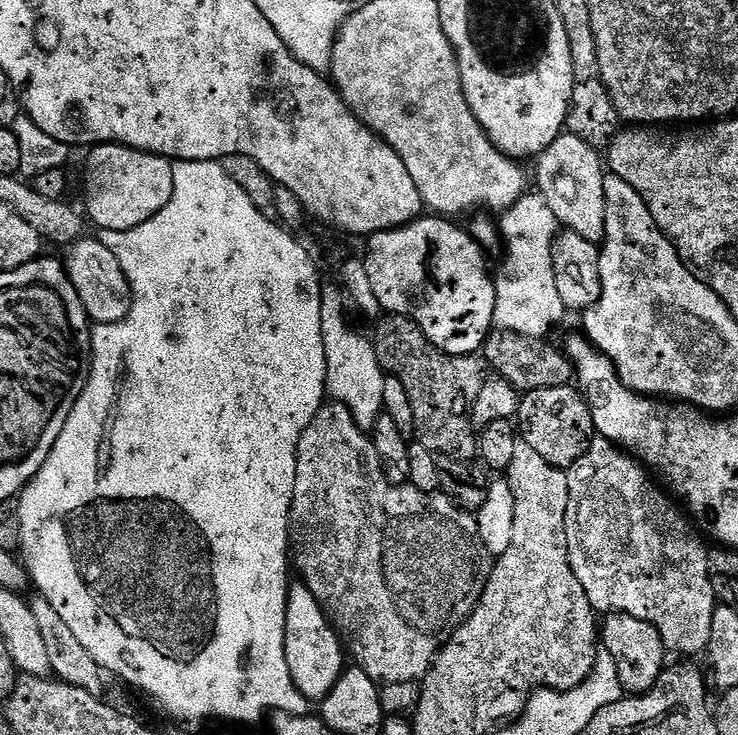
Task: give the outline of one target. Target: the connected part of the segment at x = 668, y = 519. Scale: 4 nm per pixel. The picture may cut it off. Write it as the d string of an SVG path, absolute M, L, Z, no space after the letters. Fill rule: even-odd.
M593 439L567 474L570 502L566 502L566 542L570 566L593 608L600 614L634 614L634 618L650 622L658 630L665 649L684 656L680 658L692 658L688 656L699 652L701 655L710 642L710 622L718 607L708 573L709 549L704 548L701 533L679 507L676 509L668 501L669 493L663 487L656 488L657 481L633 457L606 439Z

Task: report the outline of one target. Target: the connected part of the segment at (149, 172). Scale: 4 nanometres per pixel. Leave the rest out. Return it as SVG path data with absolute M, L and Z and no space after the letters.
M97 144L91 149L88 165L84 168L84 204L88 207L86 216L89 221L97 224L97 229L106 232L129 232L134 226L142 226L162 206L170 202L174 194L173 161L167 156L155 156L137 148L128 148L124 144Z

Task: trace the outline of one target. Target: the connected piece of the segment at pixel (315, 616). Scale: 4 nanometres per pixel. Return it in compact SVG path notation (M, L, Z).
M292 582L288 586L284 649L286 666L290 666L290 678L310 702L324 701L330 690L334 690L340 675L346 671L346 649L342 637L318 606L318 598L314 598L314 594L310 594L302 582Z

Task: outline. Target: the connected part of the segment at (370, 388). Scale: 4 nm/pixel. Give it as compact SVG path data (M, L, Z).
M328 280L321 283L322 340L326 350L327 382L325 391L335 402L344 404L354 414L355 422L364 431L371 431L383 413L383 392L386 374L377 360L375 345L362 338L348 324L343 289Z

